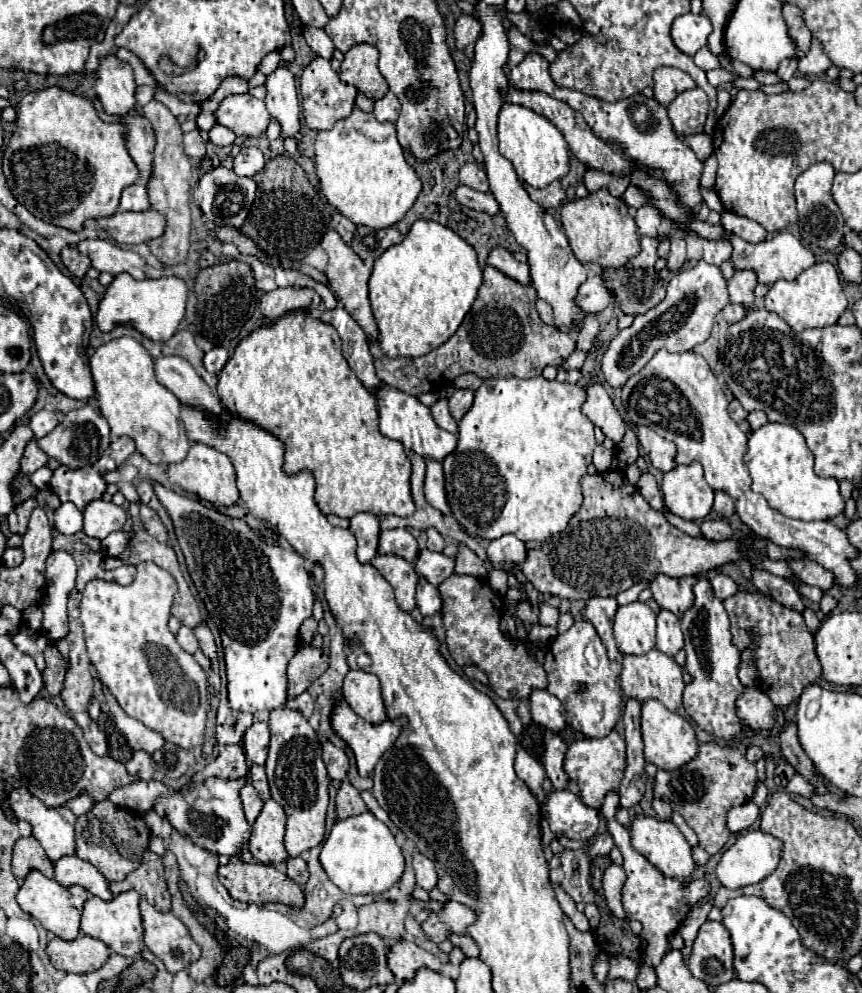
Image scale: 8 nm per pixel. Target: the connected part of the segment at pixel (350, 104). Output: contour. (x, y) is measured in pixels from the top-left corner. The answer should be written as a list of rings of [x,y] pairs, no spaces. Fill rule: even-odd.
[[[314,58],[306,68],[300,79],[300,91],[302,94],[303,119],[312,130],[330,130],[338,120],[344,120],[350,116],[354,108],[356,88],[350,92],[346,84],[340,82],[338,72],[330,68],[330,60],[326,58]]]

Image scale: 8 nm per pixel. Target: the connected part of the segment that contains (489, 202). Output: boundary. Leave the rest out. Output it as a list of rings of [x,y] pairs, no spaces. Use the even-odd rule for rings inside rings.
[[[458,186],[456,188],[456,200],[472,210],[480,210],[480,212],[486,212],[486,214],[500,214],[500,204],[496,202],[496,198],[492,196],[492,192],[476,192],[468,186]]]

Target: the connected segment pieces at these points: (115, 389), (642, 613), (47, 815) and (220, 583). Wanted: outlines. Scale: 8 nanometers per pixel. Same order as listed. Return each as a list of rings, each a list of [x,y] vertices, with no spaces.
[[[122,336],[98,346],[90,356],[90,368],[98,406],[112,434],[130,436],[138,452],[152,464],[174,464],[184,460],[190,440],[180,422],[180,400],[156,380],[152,356],[138,340]]]
[[[640,600],[620,606],[614,616],[614,638],[622,654],[646,654],[656,644],[656,614]]]
[[[26,788],[12,790],[8,802],[10,802],[10,808],[14,810],[18,820],[26,820],[26,822],[32,824],[32,836],[42,844],[42,848],[46,850],[46,856],[52,862],[56,862],[62,856],[74,854],[74,848],[76,848],[76,842],[74,842],[74,822],[76,822],[76,816],[66,806],[48,808],[40,798],[32,796]]]
[[[152,482],[154,494],[172,518],[178,544],[182,548],[188,574],[202,598],[210,618],[220,630],[224,662],[228,674],[228,704],[238,712],[258,712],[272,710],[286,704],[286,666],[298,648],[298,628],[312,616],[314,594],[310,588],[310,574],[306,570],[306,560],[290,546],[272,546],[262,540],[262,536],[252,530],[244,520],[230,518],[218,510],[192,500],[188,496],[176,494],[162,484]]]

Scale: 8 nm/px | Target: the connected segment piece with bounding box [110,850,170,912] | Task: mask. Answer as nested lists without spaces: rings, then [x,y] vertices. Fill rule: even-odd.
[[[144,852],[144,860],[136,872],[130,872],[120,884],[112,884],[110,888],[114,894],[124,890],[136,890],[140,898],[148,900],[156,910],[168,912],[170,910],[170,894],[166,890],[164,880],[164,864],[158,854]]]

